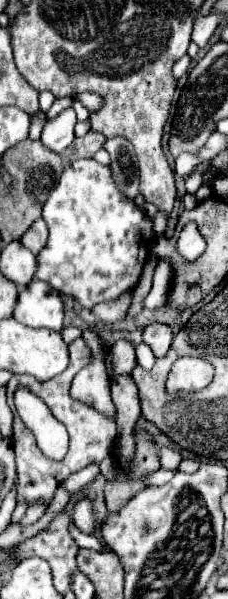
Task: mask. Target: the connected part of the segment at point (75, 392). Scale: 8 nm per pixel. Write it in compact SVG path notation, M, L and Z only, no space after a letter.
M94 332L82 334L82 338L88 342L90 352L92 352L92 360L88 366L82 368L82 372L78 372L72 380L72 388L70 388L70 396L78 402L86 402L88 406L96 408L98 412L106 414L108 418L116 418L116 408L110 396L110 376L104 368L104 348L100 338Z

